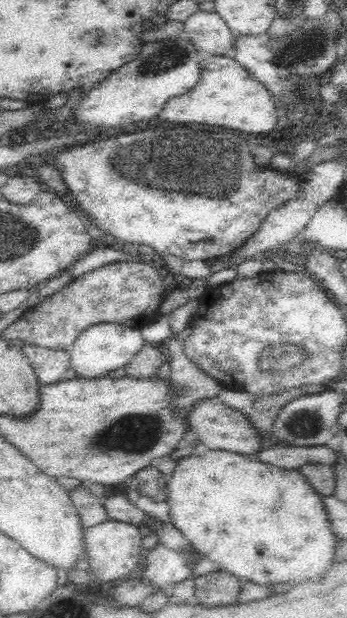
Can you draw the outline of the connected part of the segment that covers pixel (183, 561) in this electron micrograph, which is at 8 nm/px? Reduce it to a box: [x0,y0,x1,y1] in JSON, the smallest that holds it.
[140,543,194,589]

